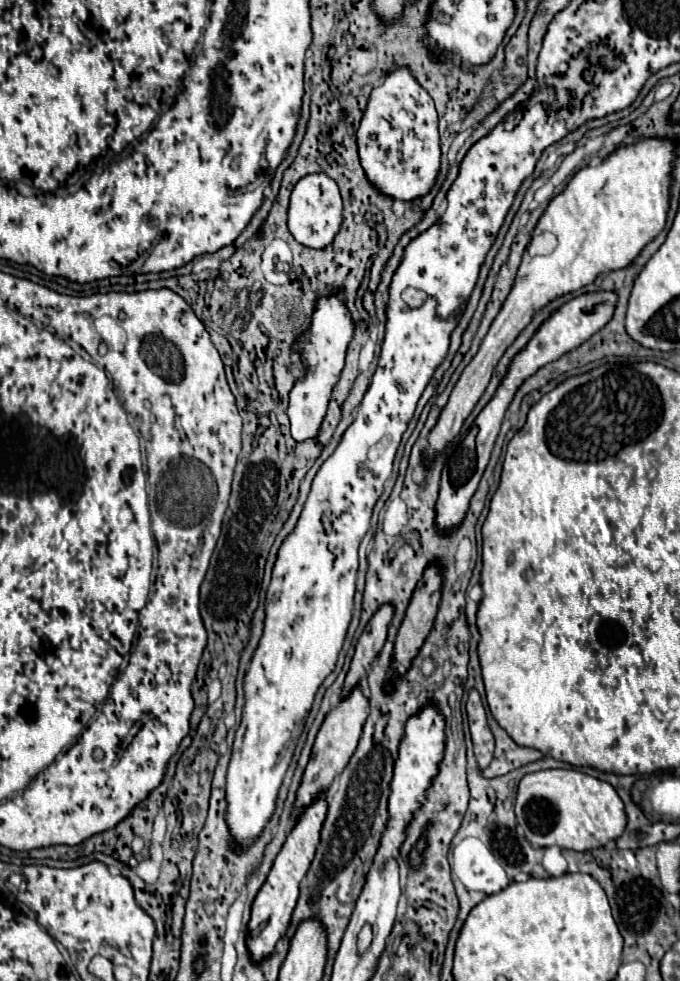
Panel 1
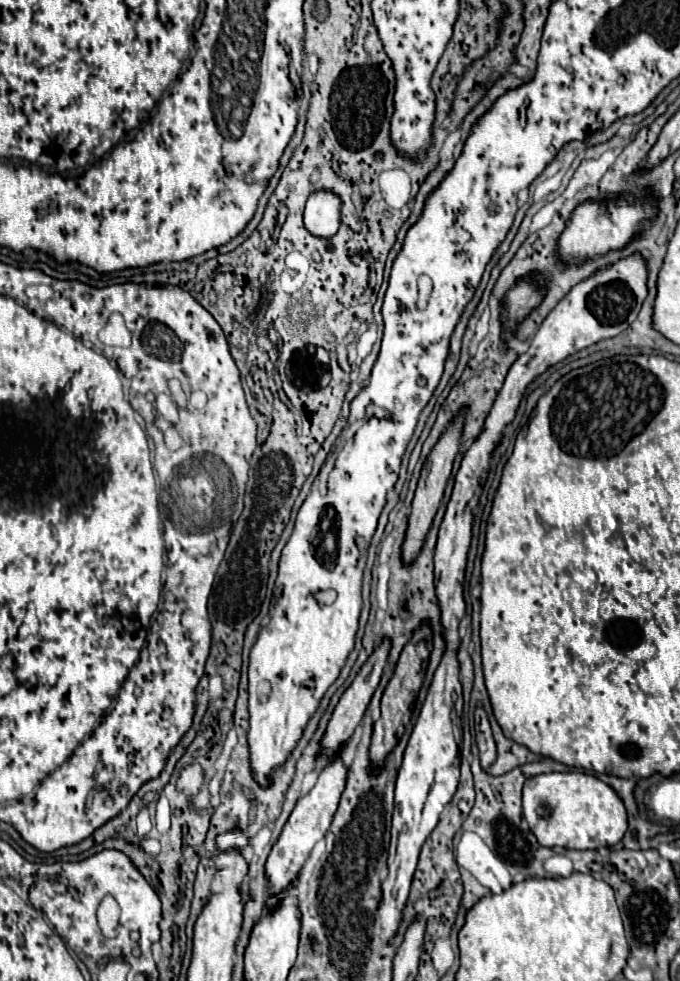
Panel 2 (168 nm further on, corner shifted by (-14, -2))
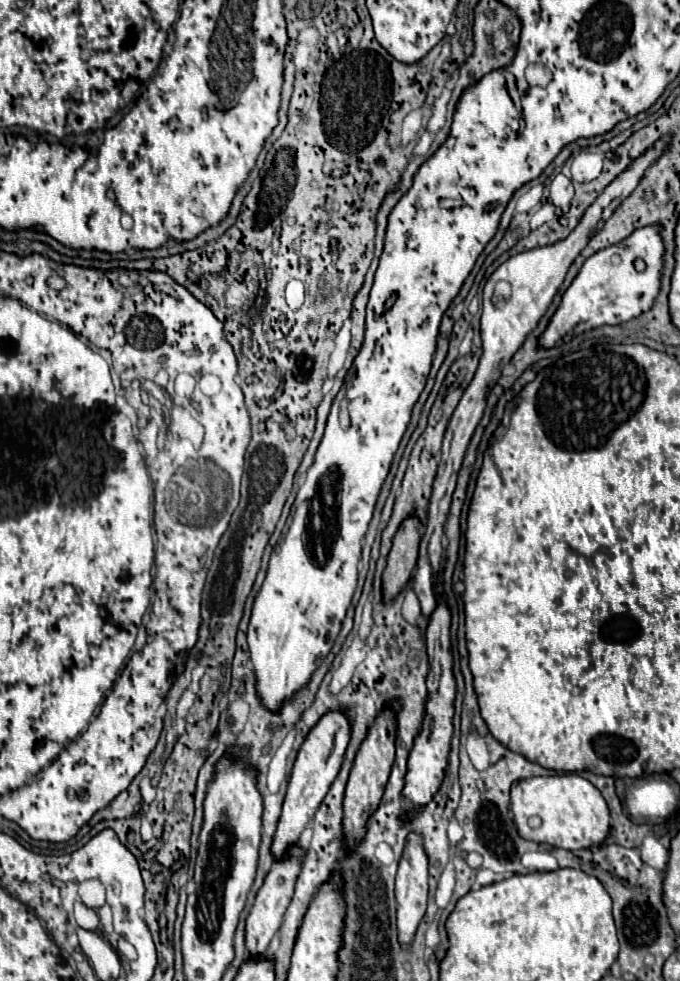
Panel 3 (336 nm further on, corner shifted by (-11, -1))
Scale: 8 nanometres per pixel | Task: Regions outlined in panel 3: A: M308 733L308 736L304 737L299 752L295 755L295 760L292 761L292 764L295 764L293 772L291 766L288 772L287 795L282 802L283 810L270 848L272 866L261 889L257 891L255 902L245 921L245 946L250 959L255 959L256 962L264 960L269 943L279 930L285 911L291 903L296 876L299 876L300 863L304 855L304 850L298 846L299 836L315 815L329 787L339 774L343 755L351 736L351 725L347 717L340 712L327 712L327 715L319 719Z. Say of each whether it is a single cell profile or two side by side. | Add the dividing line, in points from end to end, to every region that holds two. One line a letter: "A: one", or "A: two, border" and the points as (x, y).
A: two, border (298, 846), (295, 846), (283, 861), (273, 862)

